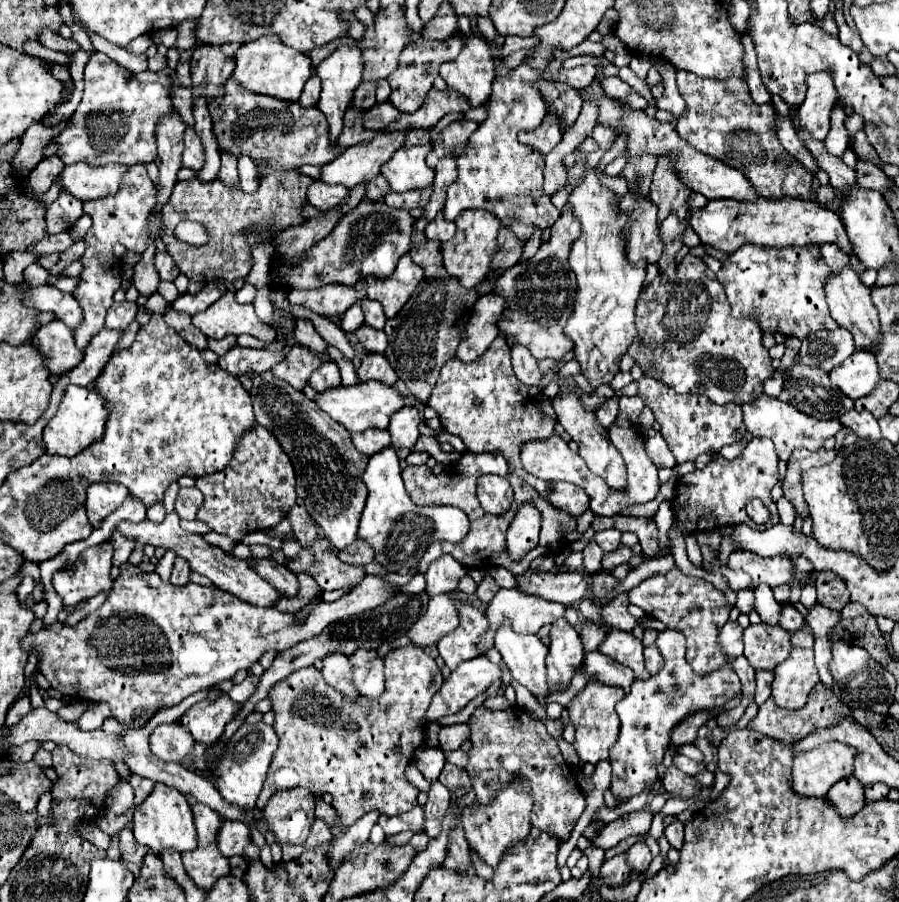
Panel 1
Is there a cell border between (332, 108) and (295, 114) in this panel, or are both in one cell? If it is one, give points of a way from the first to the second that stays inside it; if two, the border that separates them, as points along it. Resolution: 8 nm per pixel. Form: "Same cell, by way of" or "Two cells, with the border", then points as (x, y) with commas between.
Two cells, with the border (317, 105), (317, 108), (327, 119), (329, 138), (334, 145), (338, 144), (339, 136), (344, 128), (344, 117), (348, 107), (350, 107)

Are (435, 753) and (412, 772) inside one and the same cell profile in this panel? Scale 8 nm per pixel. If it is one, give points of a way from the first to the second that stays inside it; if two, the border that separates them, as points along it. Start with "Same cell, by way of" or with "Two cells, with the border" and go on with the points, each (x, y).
Two cells, with the border (413, 762), (415, 763), (415, 766), (421, 771), (421, 774), (423, 774), (423, 776), (429, 782), (432, 783)

